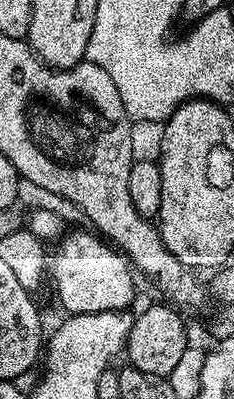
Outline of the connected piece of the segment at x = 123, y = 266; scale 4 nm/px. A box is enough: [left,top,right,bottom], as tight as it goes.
[54,231,135,314]

